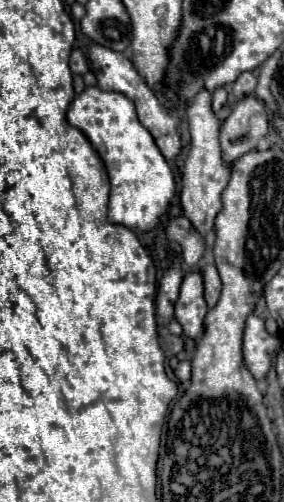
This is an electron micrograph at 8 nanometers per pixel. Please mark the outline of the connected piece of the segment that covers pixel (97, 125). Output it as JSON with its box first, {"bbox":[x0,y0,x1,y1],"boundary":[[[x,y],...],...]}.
{"bbox":[68,87,176,231],"boundary":[[[86,87],[68,109],[70,125],[78,127],[102,157],[110,177],[108,221],[132,231],[152,231],[168,213],[170,199],[176,191],[174,171],[156,147],[150,131],[138,121],[134,103],[122,93]]]}

